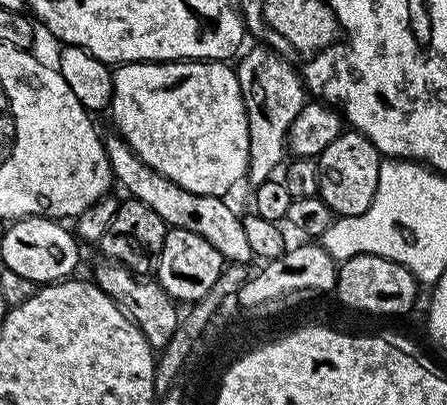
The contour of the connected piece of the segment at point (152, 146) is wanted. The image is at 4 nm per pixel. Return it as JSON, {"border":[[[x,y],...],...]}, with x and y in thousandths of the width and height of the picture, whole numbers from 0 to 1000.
{"border":[[[400,148],[394,153],[318,153],[313,158],[273,158],[253,180],[253,252],[248,279],[253,277],[253,306],[260,333],[273,336],[289,353],[293,370],[338,420],[356,420],[383,449],[409,459],[409,469],[427,469],[427,479],[472,479],[474,484],[501,486],[503,474],[512,474],[537,444],[550,442],[557,422],[557,333],[553,331],[553,281],[548,279],[548,254],[544,232],[535,222],[535,193],[528,175],[503,153],[461,153],[454,148]]]}

